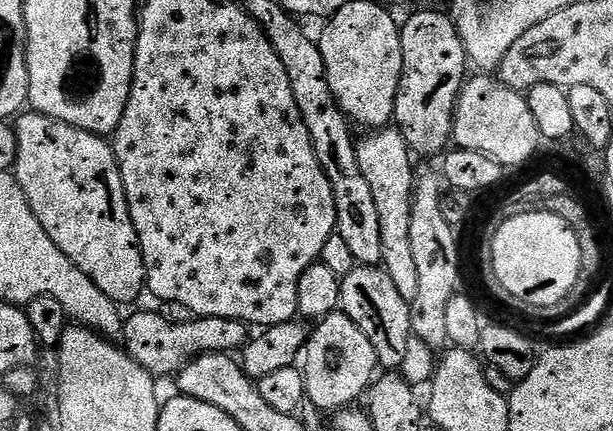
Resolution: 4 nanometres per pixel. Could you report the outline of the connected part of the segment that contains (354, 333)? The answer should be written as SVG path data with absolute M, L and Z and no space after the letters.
M336 311L324 320L317 321L318 328L309 333L304 349L304 361L301 365L302 377L306 383L306 398L322 412L337 413L345 410L358 399L367 395L368 389L376 379L380 365L372 342L343 312Z

